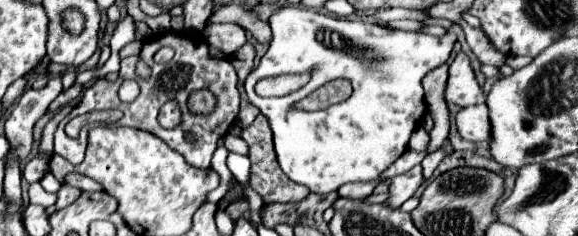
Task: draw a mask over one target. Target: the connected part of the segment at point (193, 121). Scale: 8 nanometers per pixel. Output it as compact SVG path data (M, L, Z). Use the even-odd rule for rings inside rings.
M165 32L165 34L159 34L155 36L155 40L149 40L149 42L143 42L143 48L141 48L141 56L149 66L151 66L151 78L149 80L141 80L137 78L133 66L137 62L137 56L129 56L125 60L121 60L121 68L123 68L123 80L137 80L139 86L141 86L141 94L135 102L121 102L117 92L115 90L115 82L107 82L107 80L97 80L91 88L87 88L83 92L83 98L81 102L77 104L77 108L59 124L57 132L55 132L55 154L67 158L71 164L81 164L83 162L83 156L85 156L85 148L87 148L87 132L89 132L89 126L85 126L81 130L81 134L77 138L69 138L65 134L65 124L79 116L79 114L87 114L87 112L93 112L93 110L121 110L123 112L123 118L113 124L113 126L131 126L131 128L141 128L141 130L149 130L153 134L157 134L159 138L163 138L173 150L177 150L179 154L185 156L185 160L191 164L191 166L197 166L197 168L207 168L209 162L211 162L211 156L217 148L217 140L221 136L225 136L229 132L229 128L235 124L237 120L237 112L239 112L239 92L237 92L237 72L235 68L231 66L231 62L227 58L211 58L209 56L209 50L207 50L207 44L205 40L197 40L193 42L191 36L187 34L179 34L179 32ZM163 46L171 46L175 50L175 56L169 64L155 64L153 62L153 56L159 48ZM203 88L211 88L213 94L217 94L217 110L213 110L211 114L193 114L193 112L187 112L185 116L185 122L173 130L167 130L163 128L159 122L157 122L157 114L159 114L159 108L167 102L167 100L177 100L181 102L181 108L185 110L187 108L187 100L189 100L189 94L193 90L203 90ZM185 134L195 134L195 142L189 142L185 140Z

